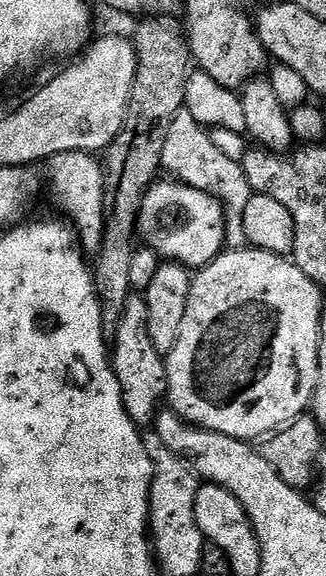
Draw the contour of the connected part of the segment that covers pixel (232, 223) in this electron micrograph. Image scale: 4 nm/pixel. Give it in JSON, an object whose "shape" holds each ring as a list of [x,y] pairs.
{"shape":[[[181,110],[171,122],[167,132],[166,145],[163,148],[161,165],[164,171],[168,170],[174,179],[187,186],[199,188],[215,196],[224,205],[226,212],[225,245],[228,250],[241,251],[250,247],[247,232],[244,231],[243,214],[248,201],[253,198],[253,189],[247,180],[246,170],[241,163],[232,160],[224,154],[213,142],[206,127],[199,125],[189,110]]]}

